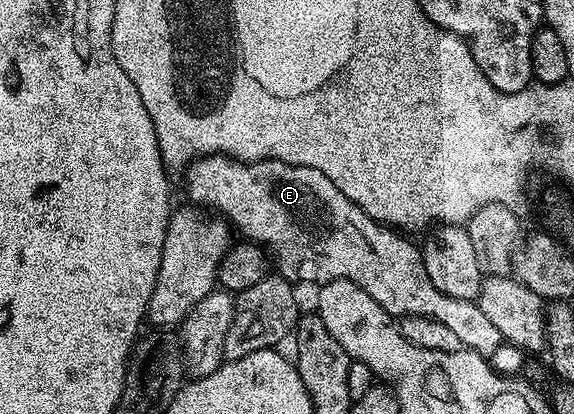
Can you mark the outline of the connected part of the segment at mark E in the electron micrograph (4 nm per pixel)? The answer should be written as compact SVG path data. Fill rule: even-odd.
M205 155L192 160L186 168L186 174L188 180L184 187L192 202L189 204L200 209L213 207L216 210L213 212L223 216L235 230L237 227L247 242L263 248L275 269L277 267L280 270L277 271L279 278L293 285L323 285L335 279L354 281L354 285L366 289L366 293L374 297L374 301L378 301L378 305L382 305L382 309L386 309L390 316L417 315L438 321L446 325L446 329L454 329L461 348L492 357L499 347L505 346L502 333L498 333L486 313L482 313L479 302L442 293L442 289L430 281L430 273L426 273L423 250L417 244L415 247L408 240L411 238L405 237L399 230L377 223L358 205L354 205L354 201L350 201L350 197L346 197L346 193L342 193L338 185L330 181L330 177L326 177L326 173L282 159L259 159L256 163L242 163L239 159L231 159L229 155Z

